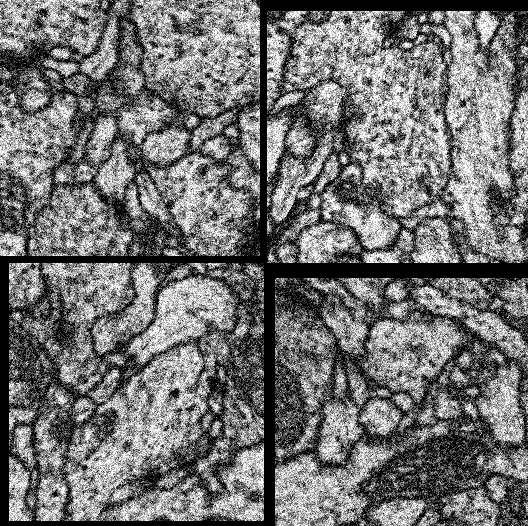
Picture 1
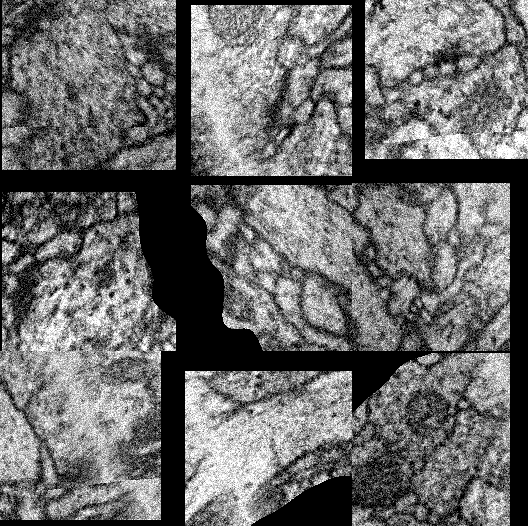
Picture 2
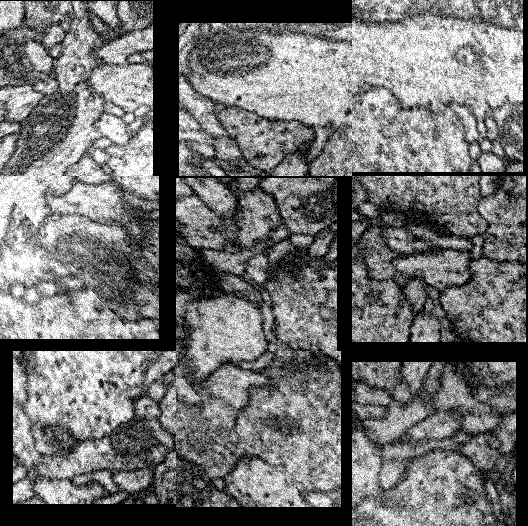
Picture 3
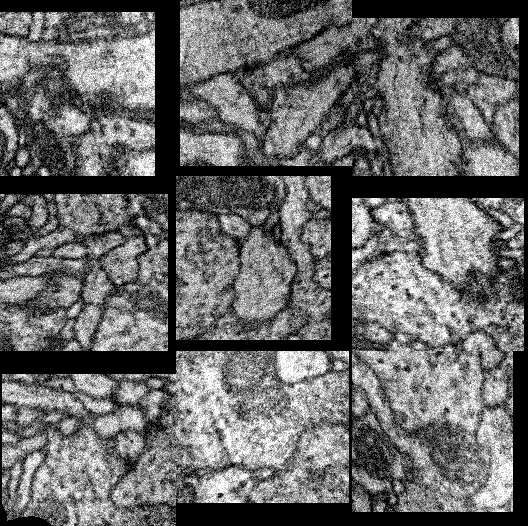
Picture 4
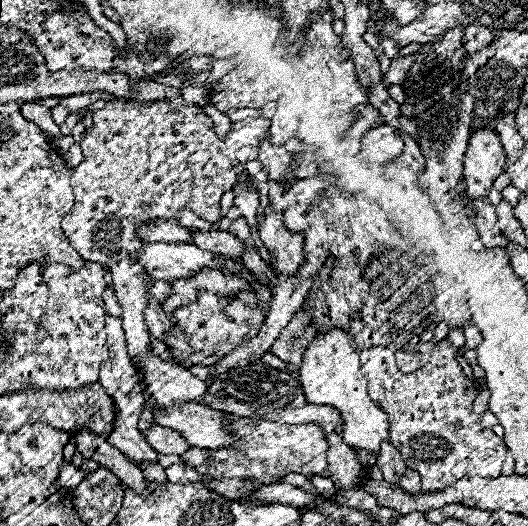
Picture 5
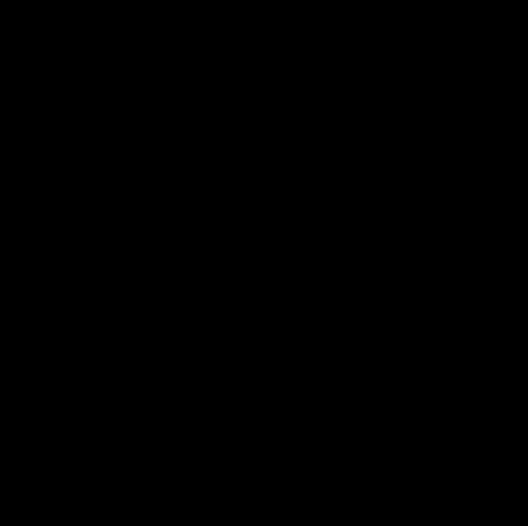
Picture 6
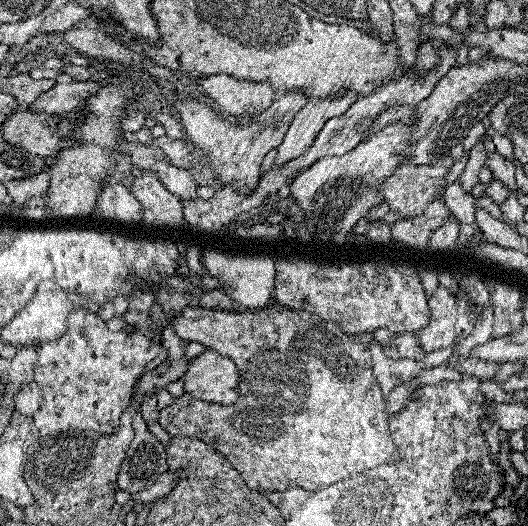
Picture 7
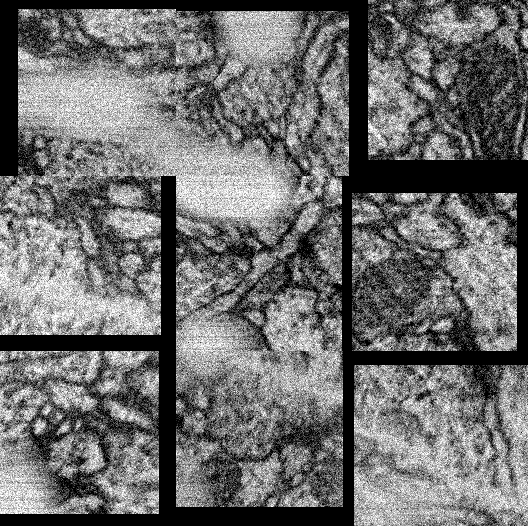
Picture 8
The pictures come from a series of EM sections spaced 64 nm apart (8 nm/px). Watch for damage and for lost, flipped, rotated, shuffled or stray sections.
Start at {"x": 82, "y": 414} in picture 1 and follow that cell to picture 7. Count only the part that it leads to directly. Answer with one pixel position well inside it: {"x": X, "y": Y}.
{"x": 149, "y": 412}

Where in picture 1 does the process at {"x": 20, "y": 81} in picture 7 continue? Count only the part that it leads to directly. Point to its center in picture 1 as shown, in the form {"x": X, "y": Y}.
{"x": 472, "y": 506}

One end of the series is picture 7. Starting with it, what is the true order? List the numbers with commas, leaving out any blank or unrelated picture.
7, 4, 2, 3, 1, 8, 5

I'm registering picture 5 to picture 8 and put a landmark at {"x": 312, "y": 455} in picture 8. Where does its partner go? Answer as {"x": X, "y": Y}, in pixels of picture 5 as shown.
{"x": 336, "y": 516}

